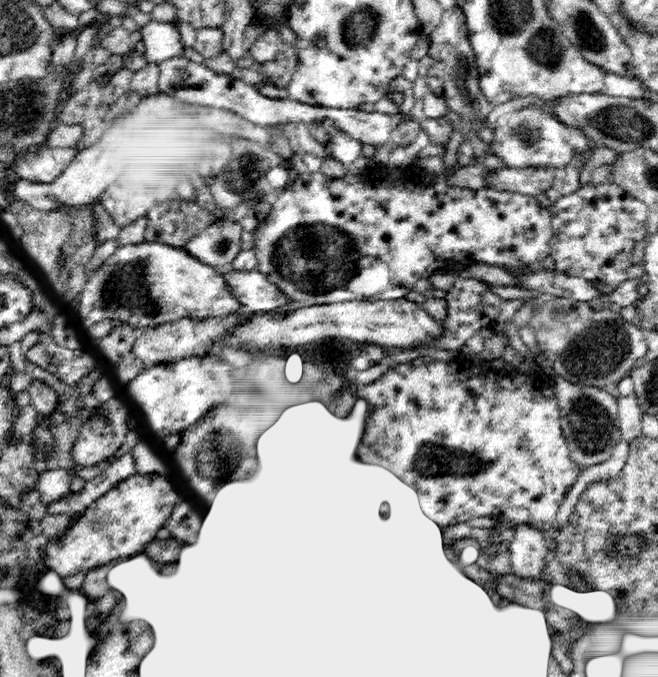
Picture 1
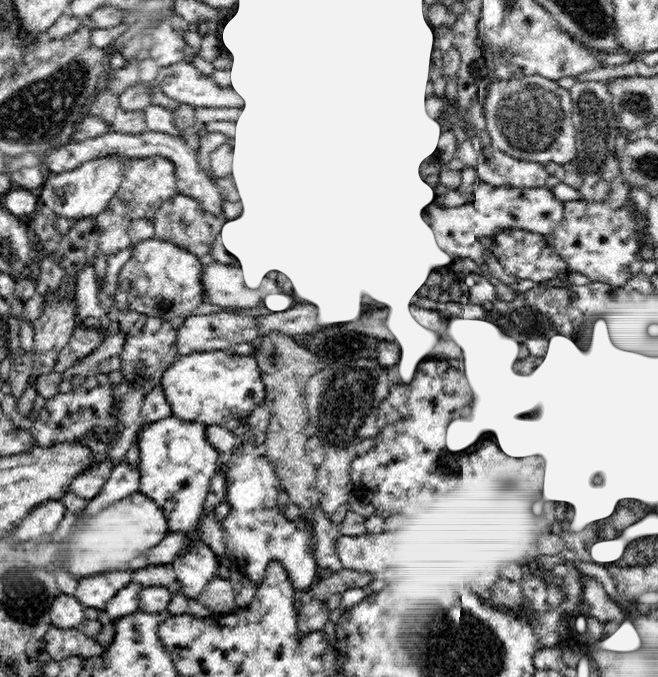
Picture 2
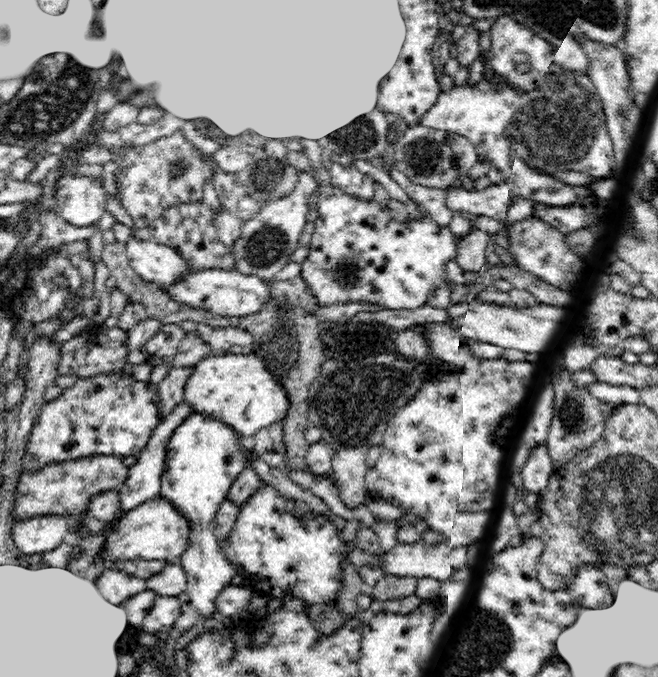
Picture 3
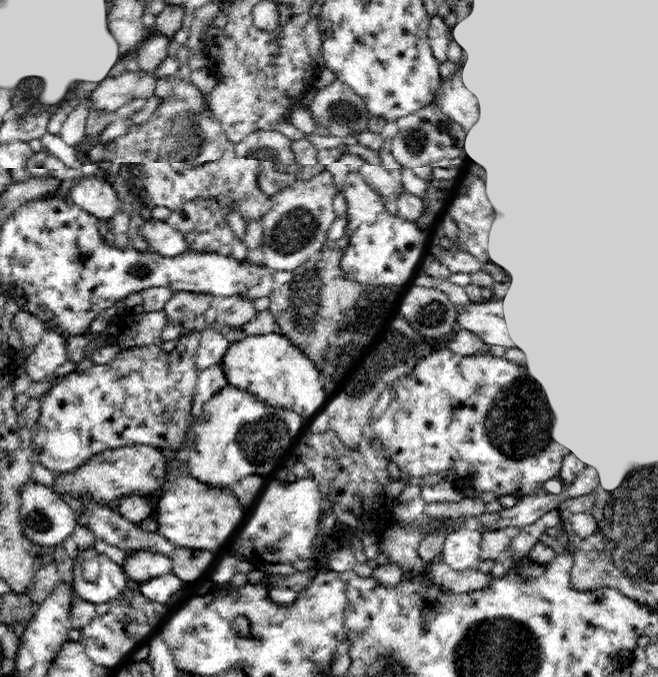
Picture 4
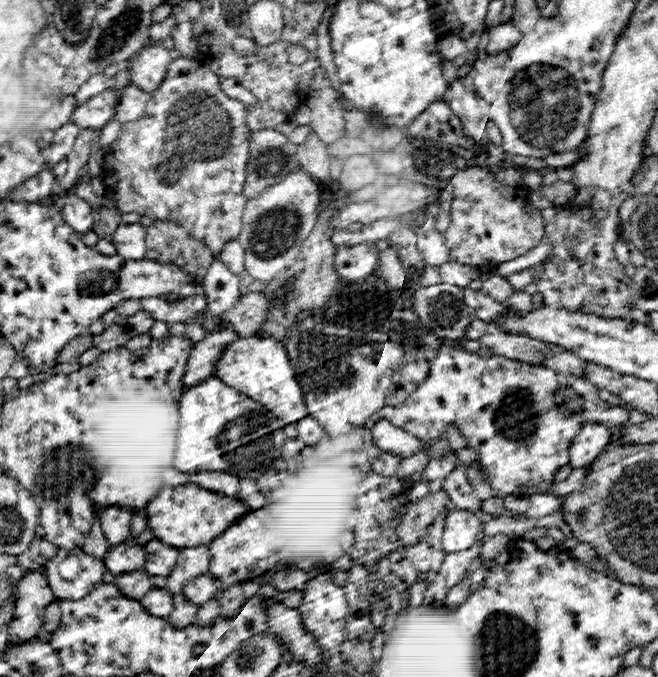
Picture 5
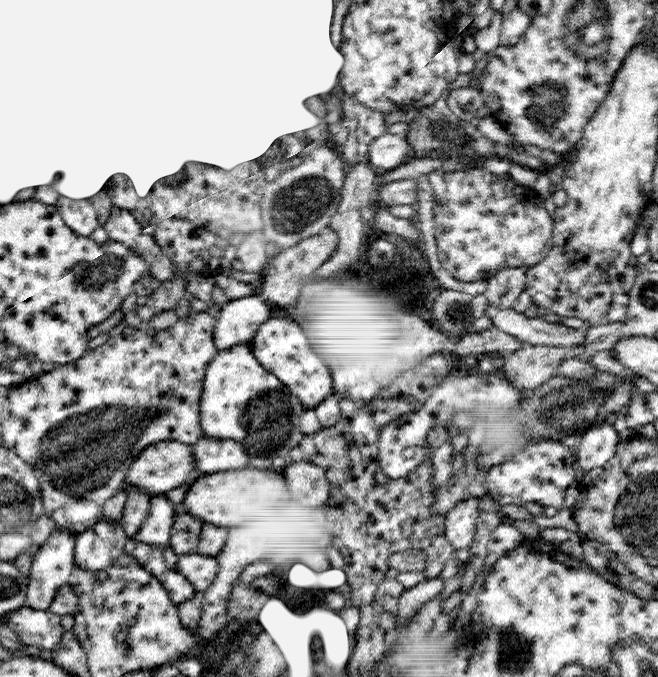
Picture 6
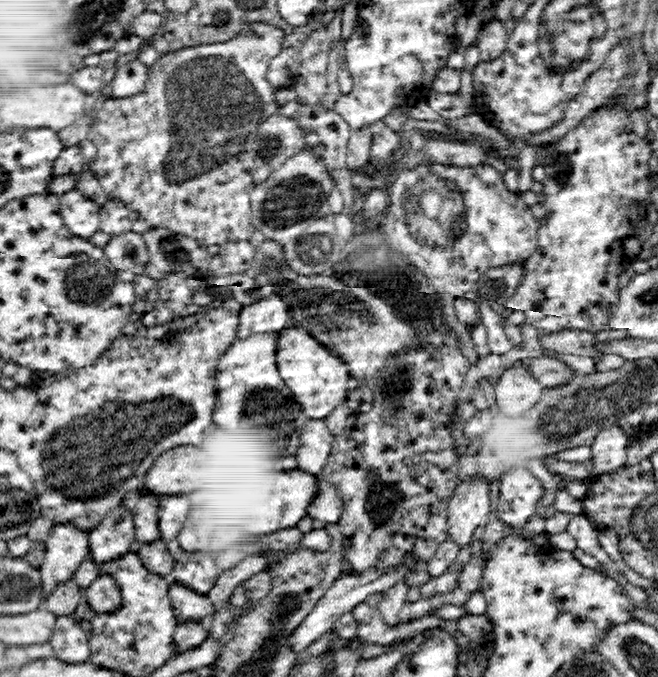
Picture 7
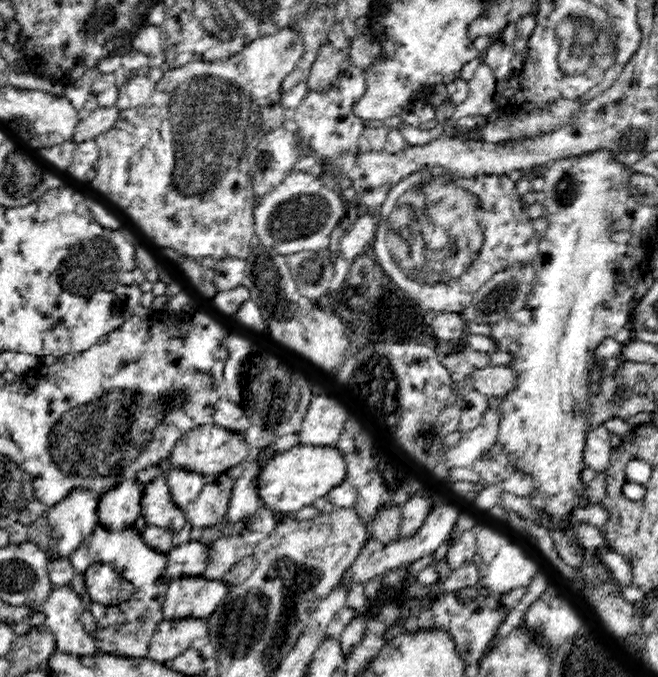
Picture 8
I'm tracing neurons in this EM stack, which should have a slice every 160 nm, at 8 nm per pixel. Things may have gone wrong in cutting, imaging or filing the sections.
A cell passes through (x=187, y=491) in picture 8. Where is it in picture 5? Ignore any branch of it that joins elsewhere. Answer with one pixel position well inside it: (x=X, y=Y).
(x=125, y=559)

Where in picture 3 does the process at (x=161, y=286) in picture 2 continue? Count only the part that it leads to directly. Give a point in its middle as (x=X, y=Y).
(x=151, y=261)

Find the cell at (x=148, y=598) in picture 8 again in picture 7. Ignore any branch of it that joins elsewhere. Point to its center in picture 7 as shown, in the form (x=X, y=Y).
(x=136, y=639)

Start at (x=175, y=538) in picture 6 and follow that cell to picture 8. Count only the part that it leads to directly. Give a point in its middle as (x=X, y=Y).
(x=212, y=505)

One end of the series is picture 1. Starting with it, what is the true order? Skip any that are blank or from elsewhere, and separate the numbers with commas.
1, 2, 3, 4, 5, 6, 7, 8

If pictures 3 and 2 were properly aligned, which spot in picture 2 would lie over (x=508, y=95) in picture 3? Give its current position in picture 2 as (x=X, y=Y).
(x=498, y=64)

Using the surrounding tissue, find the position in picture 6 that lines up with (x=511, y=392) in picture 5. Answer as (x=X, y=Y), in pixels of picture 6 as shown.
(x=513, y=399)

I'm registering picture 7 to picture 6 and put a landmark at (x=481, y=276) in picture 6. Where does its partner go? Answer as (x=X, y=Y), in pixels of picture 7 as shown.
(x=463, y=280)

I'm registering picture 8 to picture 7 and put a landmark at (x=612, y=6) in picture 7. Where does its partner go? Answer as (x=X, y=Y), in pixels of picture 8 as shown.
(x=618, y=11)

